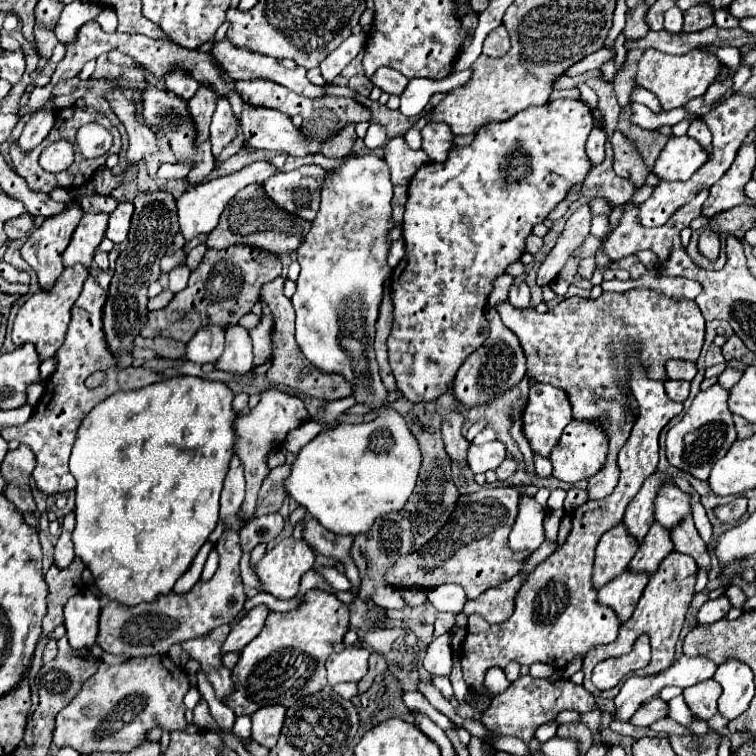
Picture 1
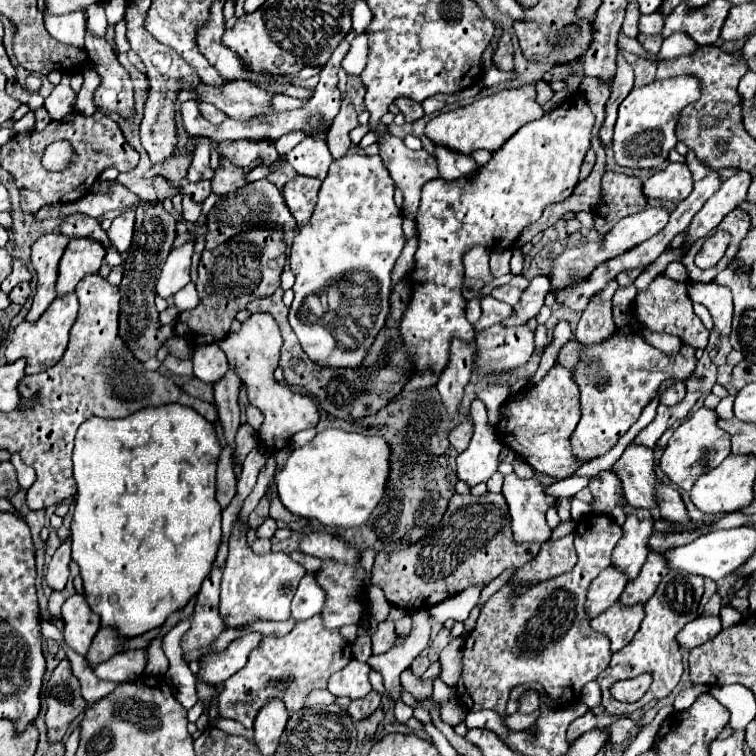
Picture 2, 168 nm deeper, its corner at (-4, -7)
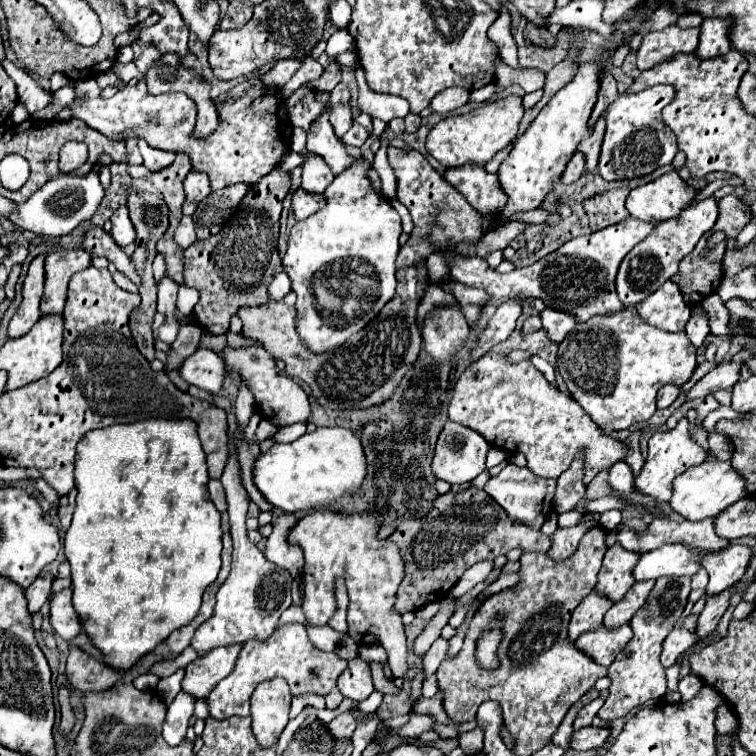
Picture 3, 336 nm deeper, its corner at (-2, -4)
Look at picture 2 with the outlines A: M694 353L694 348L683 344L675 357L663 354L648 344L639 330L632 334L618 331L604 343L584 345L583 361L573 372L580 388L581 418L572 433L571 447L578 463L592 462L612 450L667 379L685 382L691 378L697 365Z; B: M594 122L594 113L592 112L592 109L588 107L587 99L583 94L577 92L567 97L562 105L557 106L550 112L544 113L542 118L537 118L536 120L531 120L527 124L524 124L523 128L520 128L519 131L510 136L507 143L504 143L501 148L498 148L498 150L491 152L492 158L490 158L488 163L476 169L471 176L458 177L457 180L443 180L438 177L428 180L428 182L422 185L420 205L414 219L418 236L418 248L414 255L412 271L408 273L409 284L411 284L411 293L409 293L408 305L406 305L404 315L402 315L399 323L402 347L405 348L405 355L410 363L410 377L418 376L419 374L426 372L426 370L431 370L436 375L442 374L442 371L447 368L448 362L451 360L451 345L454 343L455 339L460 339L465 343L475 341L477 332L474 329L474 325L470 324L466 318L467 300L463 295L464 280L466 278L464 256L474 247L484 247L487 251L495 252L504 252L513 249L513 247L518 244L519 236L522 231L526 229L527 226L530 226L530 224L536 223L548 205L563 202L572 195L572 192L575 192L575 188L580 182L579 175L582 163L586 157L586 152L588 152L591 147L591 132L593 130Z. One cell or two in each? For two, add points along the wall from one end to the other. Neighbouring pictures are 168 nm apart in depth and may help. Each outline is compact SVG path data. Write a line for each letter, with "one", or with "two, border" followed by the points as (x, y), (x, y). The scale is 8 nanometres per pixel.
A: one
B: one

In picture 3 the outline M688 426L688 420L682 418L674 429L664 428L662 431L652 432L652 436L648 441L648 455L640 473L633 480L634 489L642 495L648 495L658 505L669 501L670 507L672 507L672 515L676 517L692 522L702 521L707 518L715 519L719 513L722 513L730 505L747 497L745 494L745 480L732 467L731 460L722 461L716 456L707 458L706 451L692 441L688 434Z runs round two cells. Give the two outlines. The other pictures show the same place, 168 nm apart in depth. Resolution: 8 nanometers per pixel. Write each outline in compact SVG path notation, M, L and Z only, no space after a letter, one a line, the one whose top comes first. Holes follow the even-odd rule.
M682 418L674 429L664 428L662 431L652 432L648 441L648 455L640 473L634 477L633 483L636 492L648 495L658 505L666 503L671 498L671 485L675 477L679 477L681 473L707 461L706 451L692 441L688 434L688 426L688 420Z
M718 457L707 458L701 465L695 465L679 477L675 477L671 485L672 515L681 517L687 521L697 522L707 518L715 519L719 513L730 505L745 499L745 480L742 475L732 467L731 460L722 461Z

